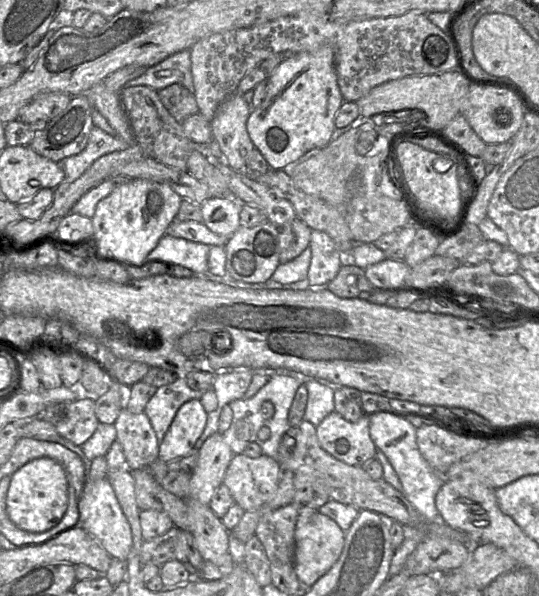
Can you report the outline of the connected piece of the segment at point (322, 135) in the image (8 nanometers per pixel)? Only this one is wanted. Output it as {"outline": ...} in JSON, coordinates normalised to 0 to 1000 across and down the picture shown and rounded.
{"outline":[[[614,79],[545,89],[497,131],[495,159],[484,178],[466,186],[458,220],[505,284],[525,284],[571,253],[603,247],[618,233],[622,196],[640,169],[627,143],[620,97]]]}

